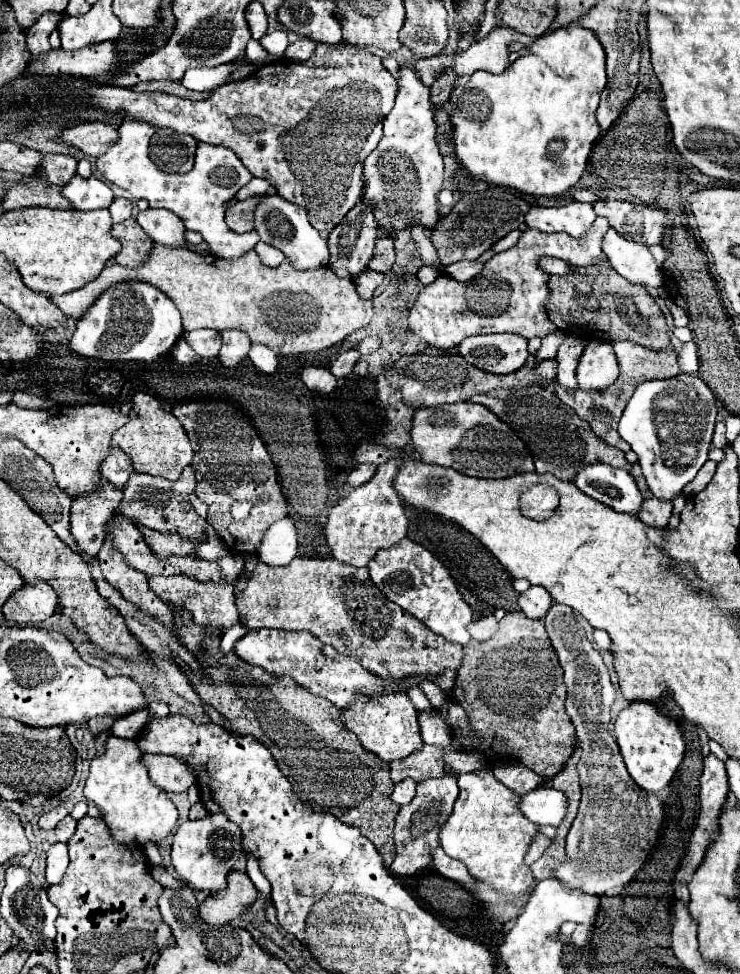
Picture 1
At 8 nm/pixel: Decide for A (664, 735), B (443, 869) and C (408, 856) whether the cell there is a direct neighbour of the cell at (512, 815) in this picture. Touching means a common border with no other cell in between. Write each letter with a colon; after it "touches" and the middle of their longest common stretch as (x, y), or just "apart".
A: apart
B: touches (459, 861)
C: touches (451, 812)

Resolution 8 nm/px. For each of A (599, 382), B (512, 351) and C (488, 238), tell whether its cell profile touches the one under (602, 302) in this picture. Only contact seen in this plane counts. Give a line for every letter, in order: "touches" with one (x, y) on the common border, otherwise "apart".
A: touches (600, 340)
B: apart
C: apart

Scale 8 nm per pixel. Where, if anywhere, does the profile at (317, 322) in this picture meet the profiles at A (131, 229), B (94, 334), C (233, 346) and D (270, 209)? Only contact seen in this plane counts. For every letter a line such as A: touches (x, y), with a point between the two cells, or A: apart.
A: touches (136, 265)
B: touches (140, 280)
C: touches (239, 330)
D: touches (303, 269)

